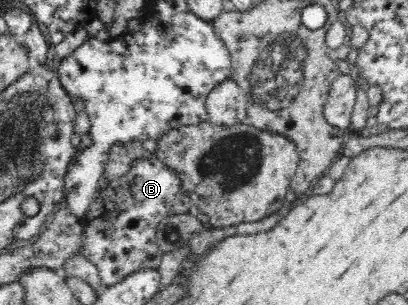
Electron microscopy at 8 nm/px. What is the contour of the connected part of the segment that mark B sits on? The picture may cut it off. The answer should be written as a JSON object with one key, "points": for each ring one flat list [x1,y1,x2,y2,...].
{"points":[[147,153,141,159,133,161,125,175,109,180,104,188,99,187,97,197,90,204,90,210,80,218,81,239,77,252,97,268,105,287,116,284,135,270,157,268,165,253,157,243,157,226,171,212,180,190,178,175,155,155]]}

